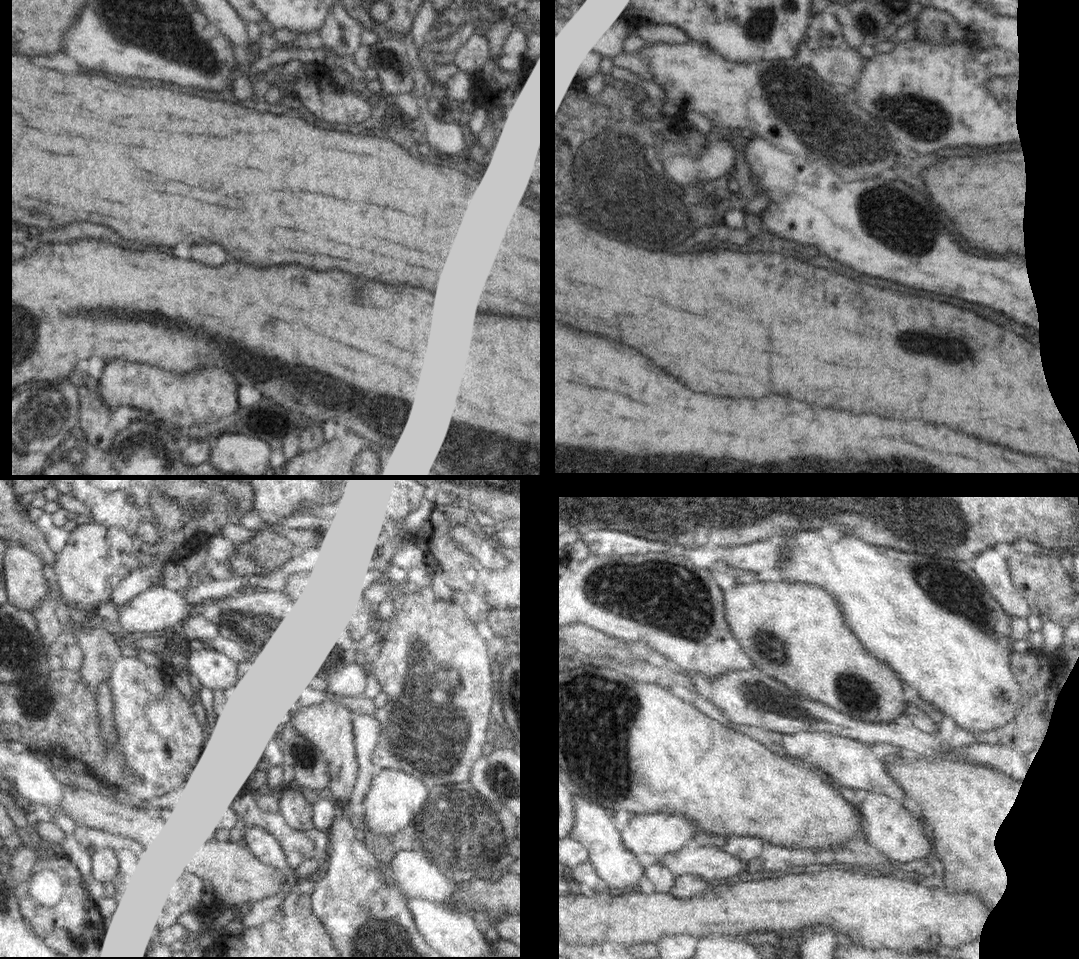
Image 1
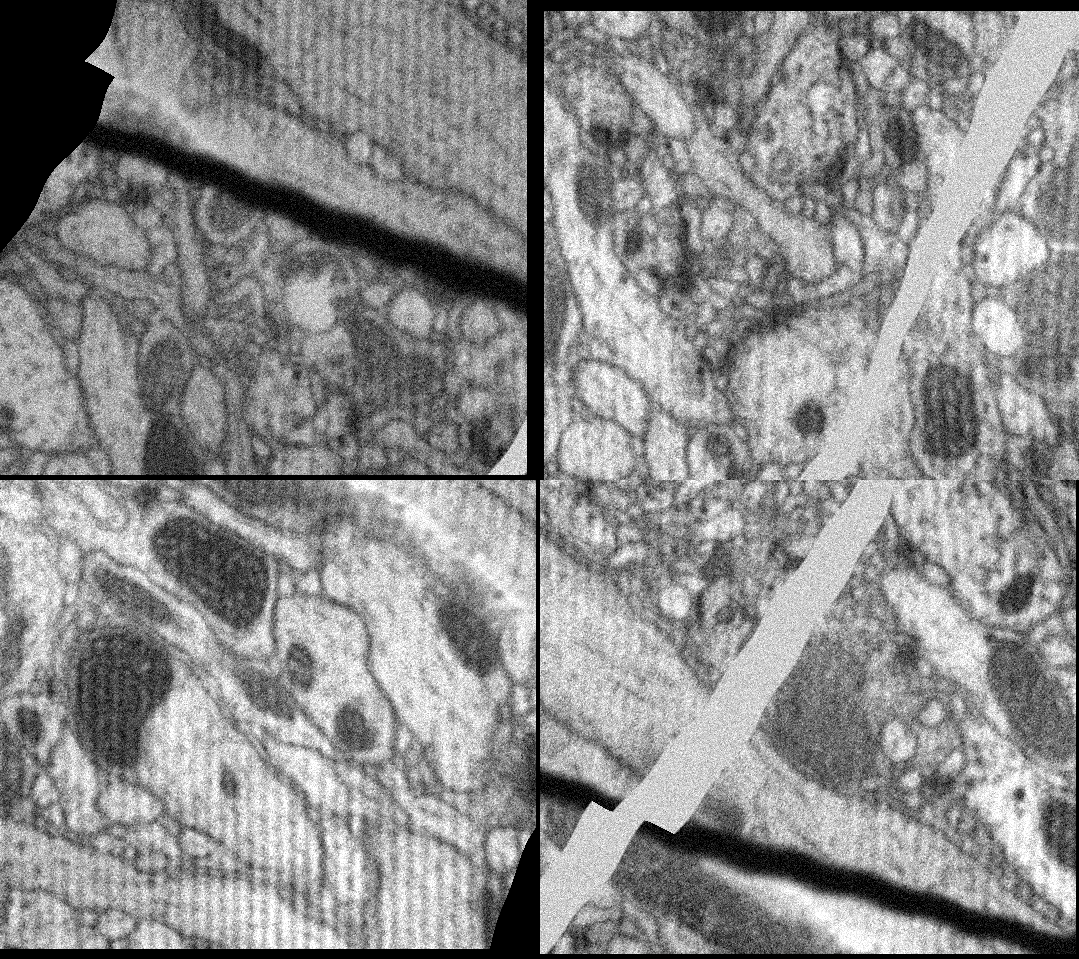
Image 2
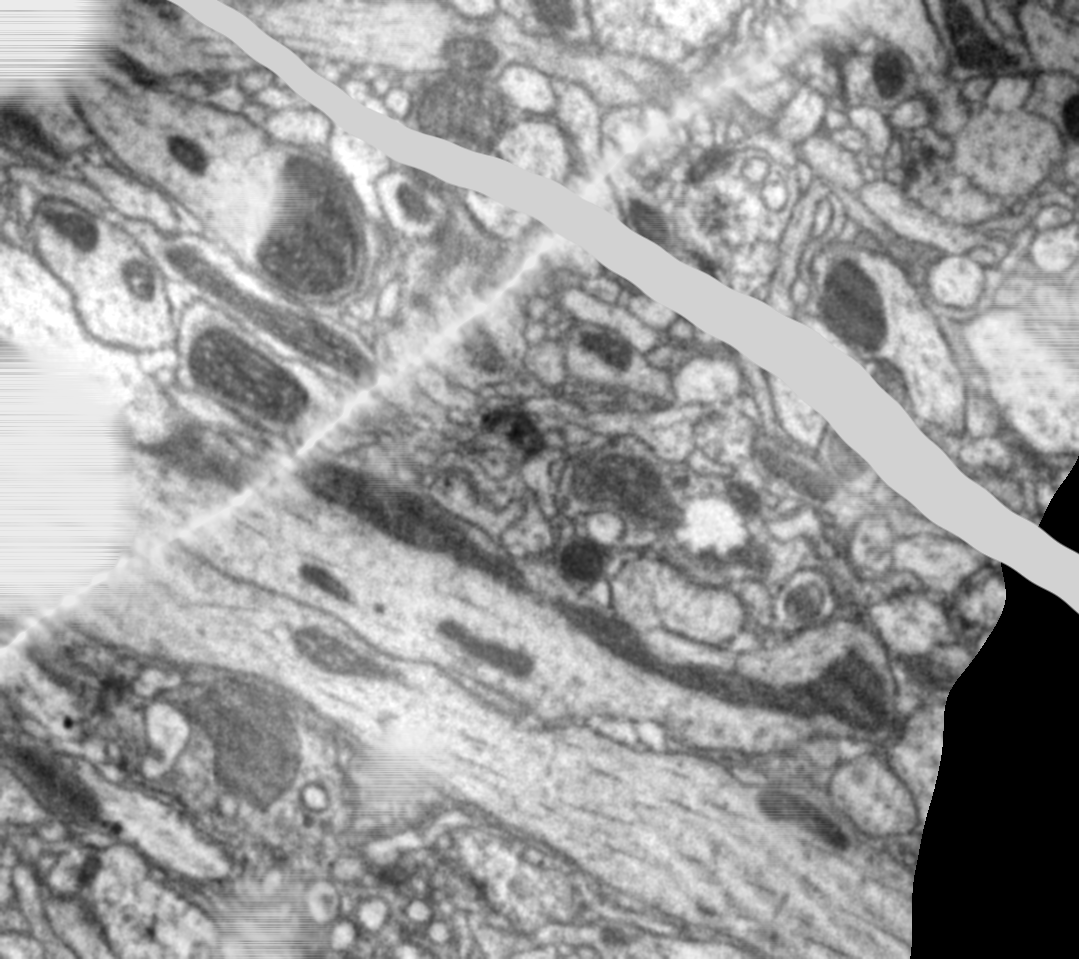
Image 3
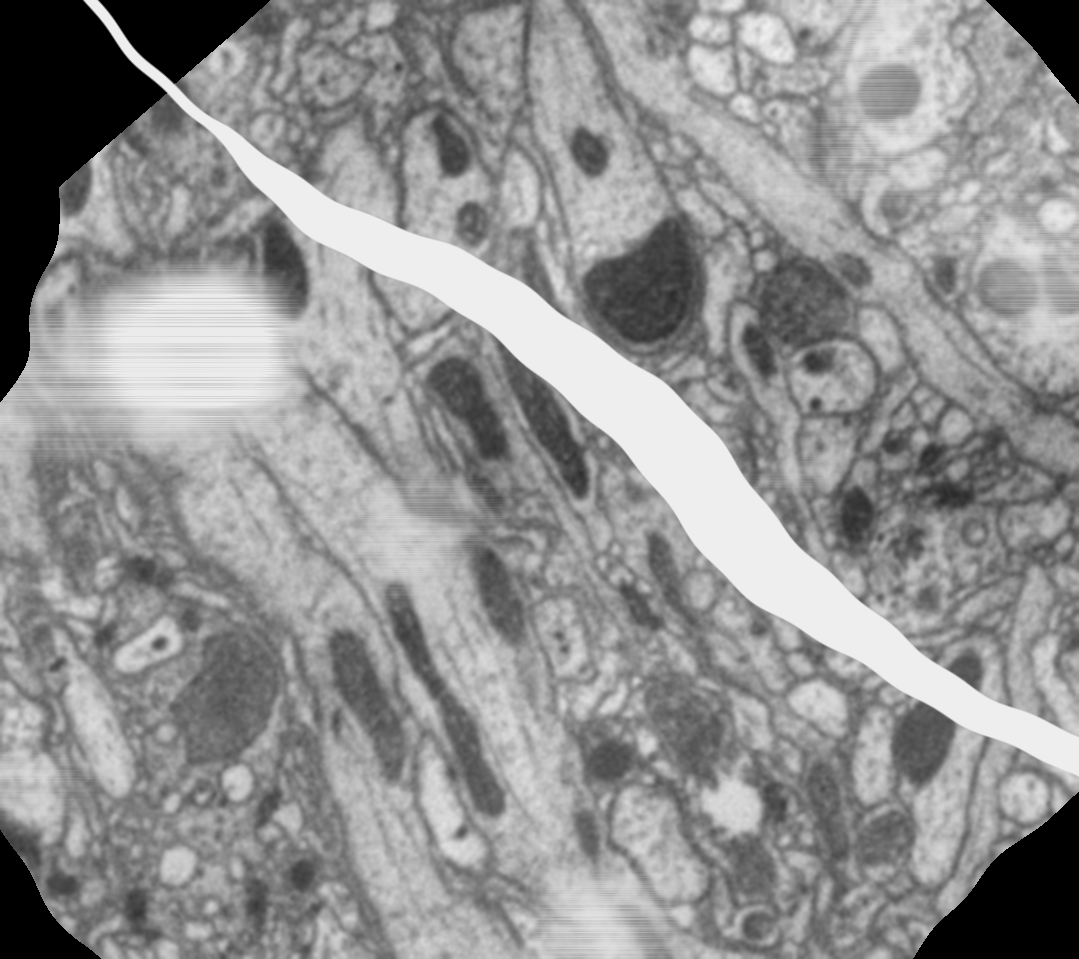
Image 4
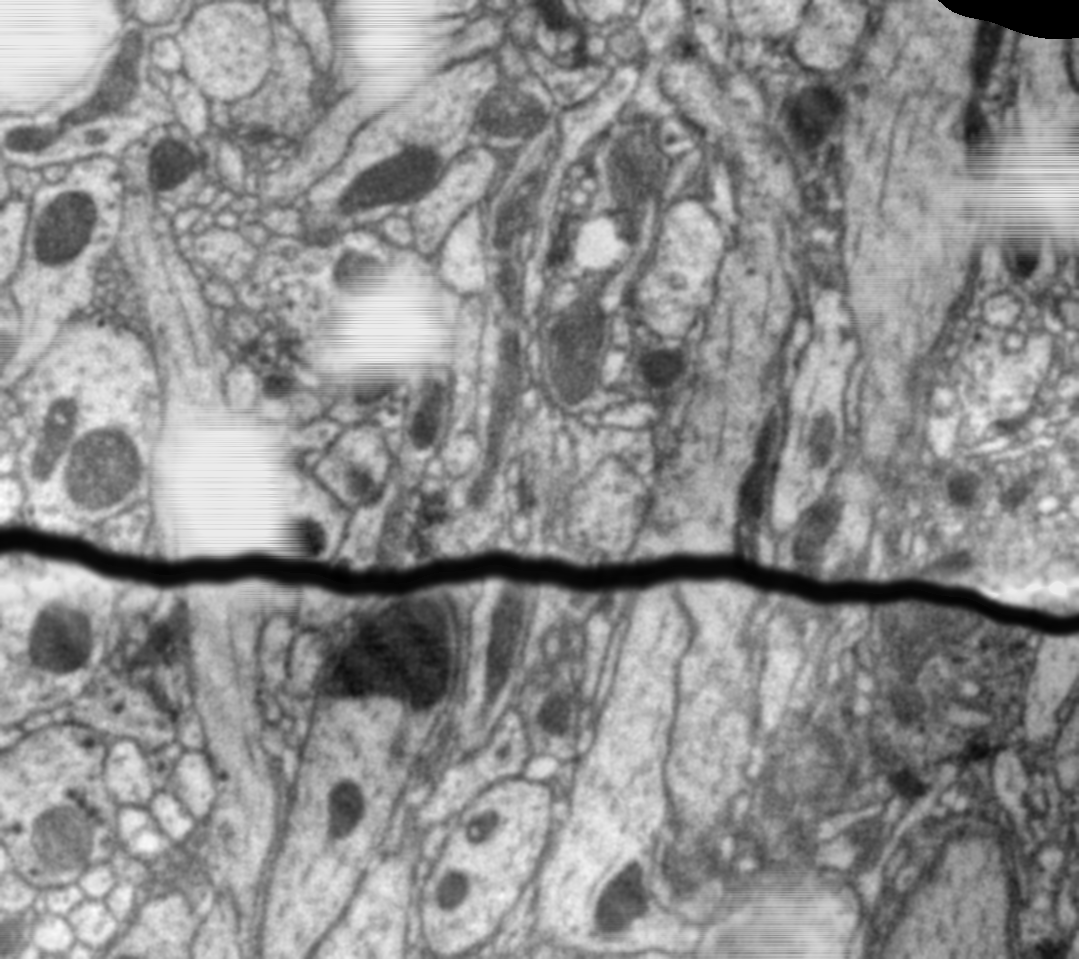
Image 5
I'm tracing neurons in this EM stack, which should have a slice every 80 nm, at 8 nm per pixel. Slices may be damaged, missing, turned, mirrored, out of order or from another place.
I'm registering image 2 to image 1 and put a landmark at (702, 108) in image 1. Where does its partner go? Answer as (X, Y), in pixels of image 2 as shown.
(932, 659)

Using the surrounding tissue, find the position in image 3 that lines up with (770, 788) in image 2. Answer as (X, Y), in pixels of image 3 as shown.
(281, 668)

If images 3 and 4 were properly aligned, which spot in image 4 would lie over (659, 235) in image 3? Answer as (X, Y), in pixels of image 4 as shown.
(857, 521)

